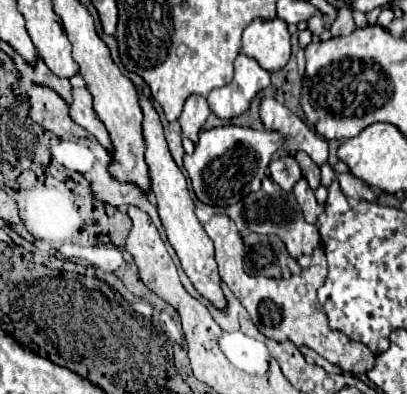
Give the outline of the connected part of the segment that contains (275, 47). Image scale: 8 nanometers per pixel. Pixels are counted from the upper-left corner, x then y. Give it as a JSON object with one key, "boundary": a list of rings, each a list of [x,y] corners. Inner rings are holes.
{"boundary":[[[256,19],[242,33],[242,53],[256,59],[266,71],[280,71],[290,59],[290,33],[280,19]]]}

